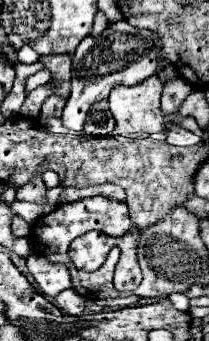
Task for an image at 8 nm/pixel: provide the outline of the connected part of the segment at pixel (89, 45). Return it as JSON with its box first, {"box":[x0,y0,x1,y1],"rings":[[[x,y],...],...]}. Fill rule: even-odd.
{"box":[62,20,166,134],"rings":[[[126,20],[110,24],[98,38],[86,36],[72,56],[72,92],[62,112],[62,124],[76,134],[84,134],[86,114],[94,102],[108,98],[114,86],[140,84],[166,64],[166,60],[158,56],[158,50],[160,40],[154,32],[138,30]]]}

